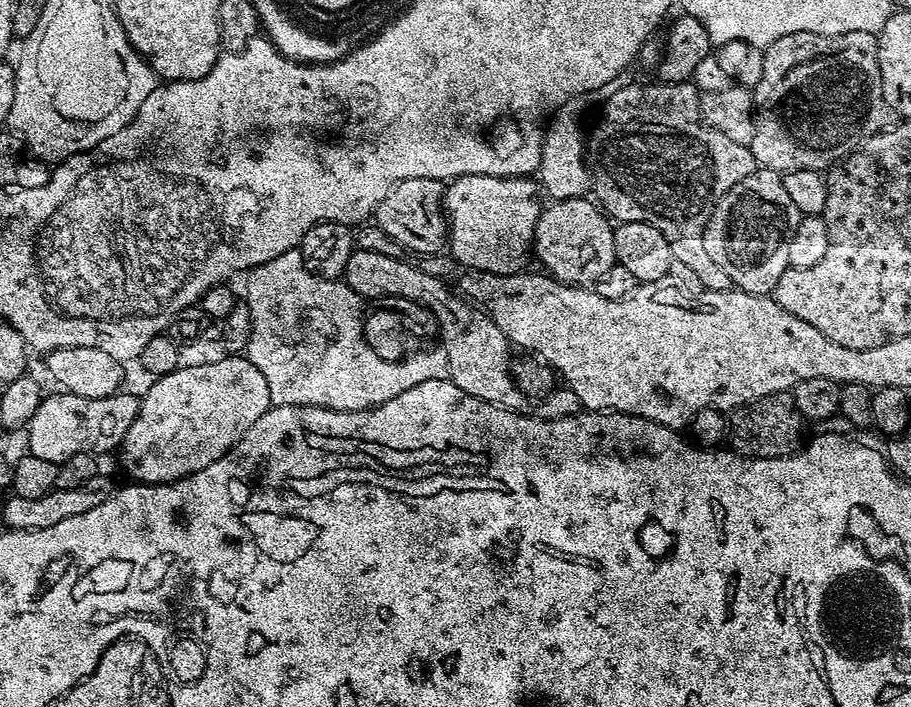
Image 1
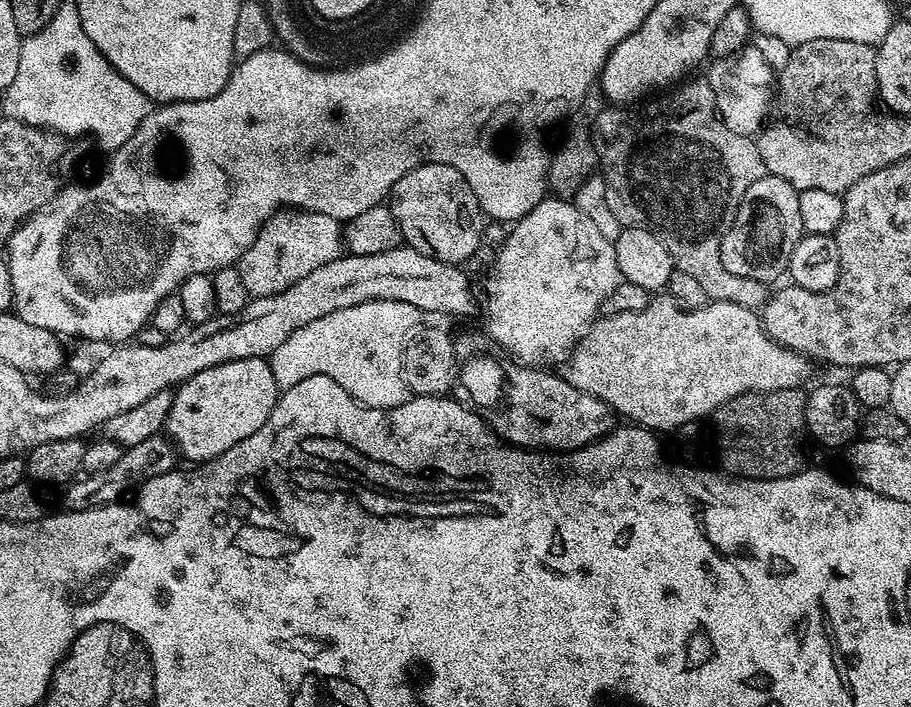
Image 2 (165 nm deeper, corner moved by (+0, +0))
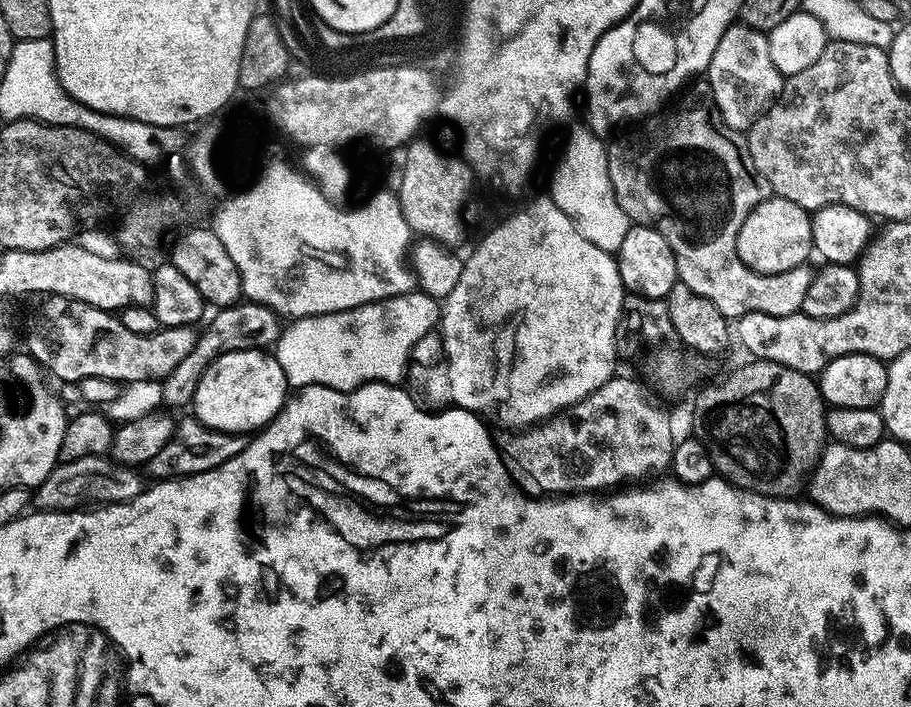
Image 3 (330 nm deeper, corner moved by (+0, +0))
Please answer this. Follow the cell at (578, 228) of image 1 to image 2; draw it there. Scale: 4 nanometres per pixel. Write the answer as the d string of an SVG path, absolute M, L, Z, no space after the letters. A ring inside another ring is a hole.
M568 198L540 200L511 228L512 233L497 250L496 261L484 280L488 301L482 304L482 328L493 345L503 349L513 361L529 366L556 366L552 364L567 361L572 355L576 341L597 319L606 297L621 283L614 243L604 238L598 226Z

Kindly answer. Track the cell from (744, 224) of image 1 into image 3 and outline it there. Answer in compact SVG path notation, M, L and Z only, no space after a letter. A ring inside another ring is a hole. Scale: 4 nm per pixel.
M778 195L762 201L746 218L746 222L742 222L742 230L738 230L738 258L742 258L744 265L756 272L778 274L799 268L813 252L811 215L802 206L794 206L794 202L786 202L786 198Z

